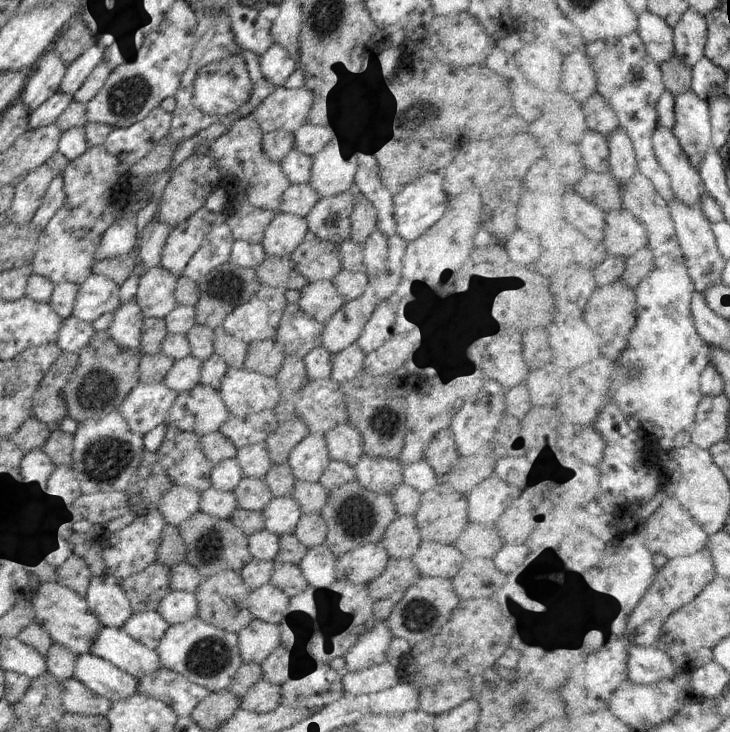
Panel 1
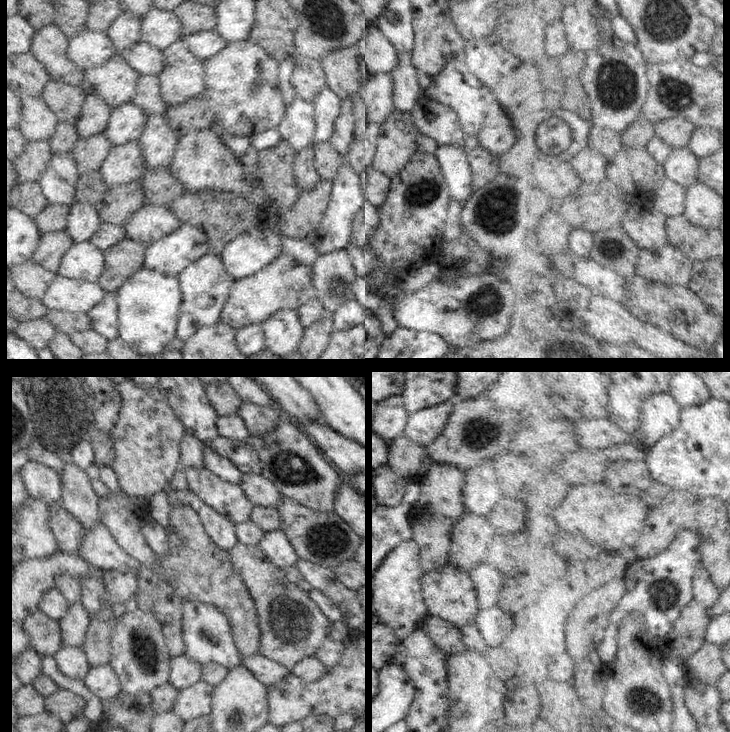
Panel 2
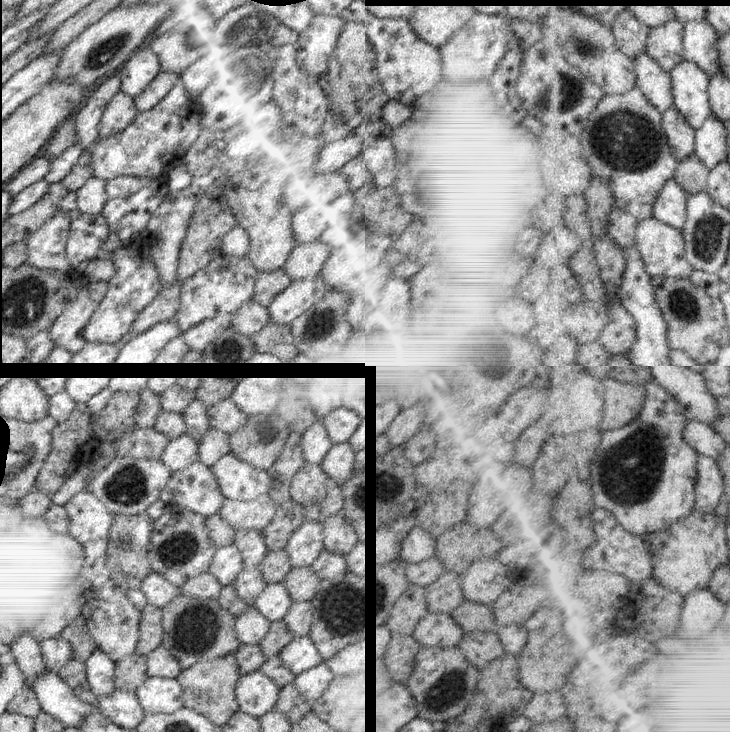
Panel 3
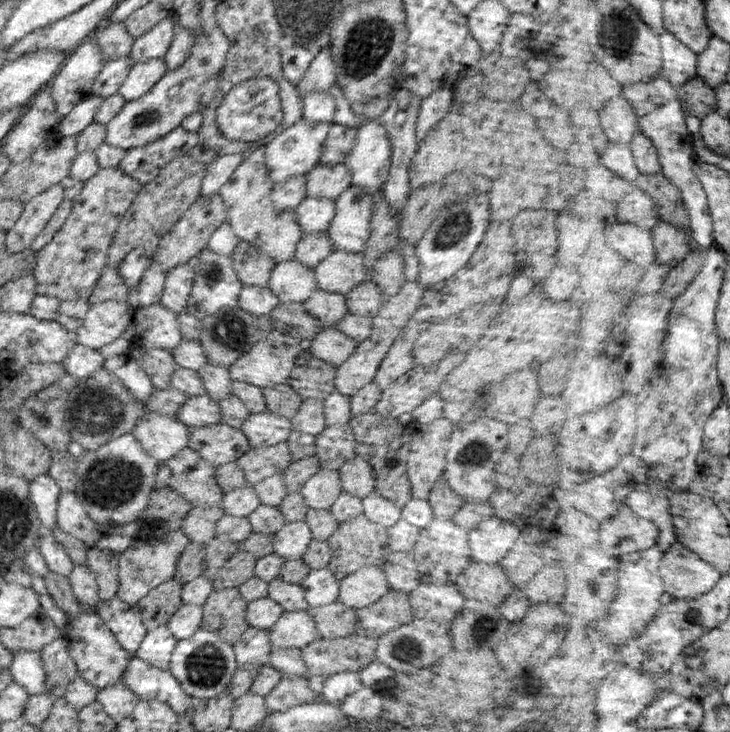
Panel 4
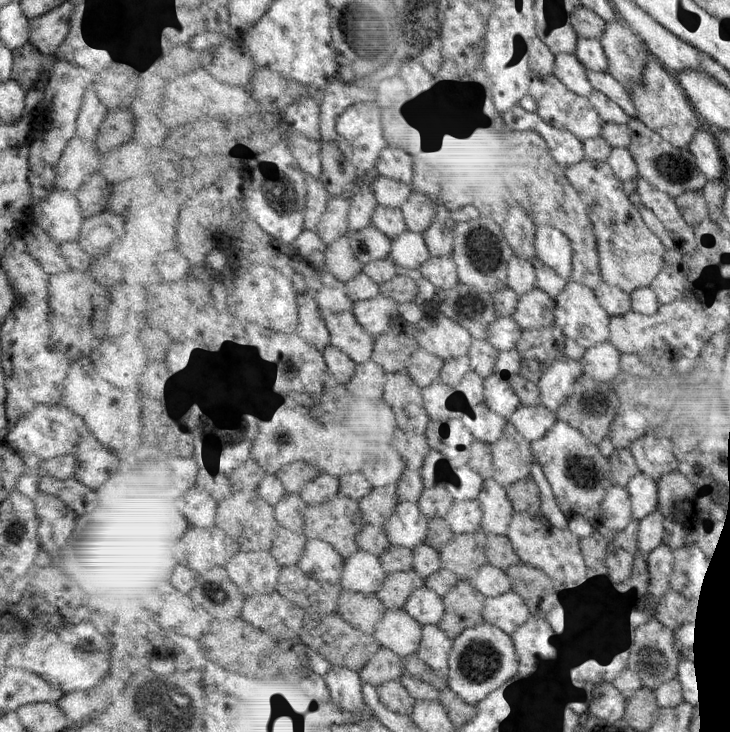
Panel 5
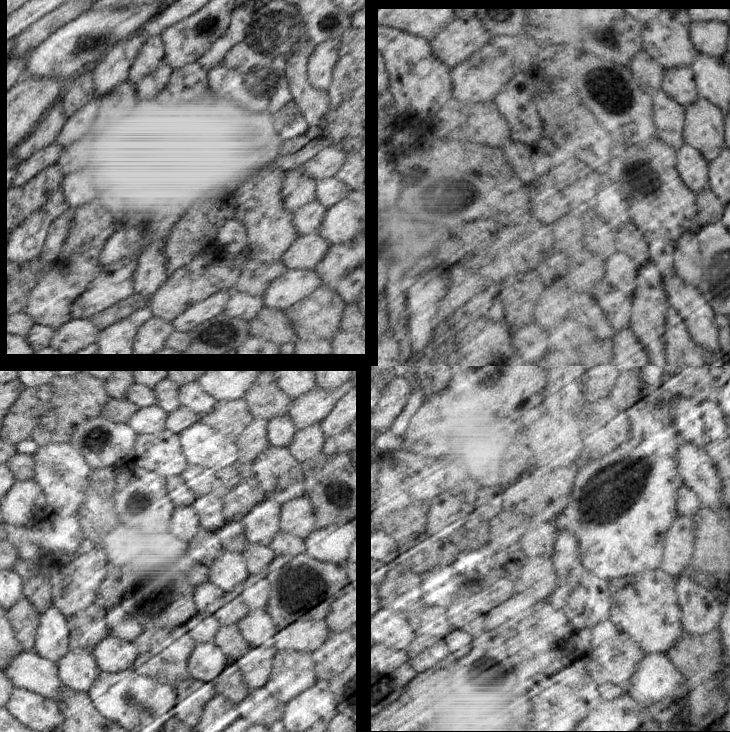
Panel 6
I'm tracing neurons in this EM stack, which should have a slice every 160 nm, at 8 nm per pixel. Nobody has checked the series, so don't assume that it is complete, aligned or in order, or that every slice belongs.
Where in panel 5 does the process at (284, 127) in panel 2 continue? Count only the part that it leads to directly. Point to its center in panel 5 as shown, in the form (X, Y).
(613, 515)

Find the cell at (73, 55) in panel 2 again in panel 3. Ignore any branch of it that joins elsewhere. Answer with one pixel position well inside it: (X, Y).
(237, 481)

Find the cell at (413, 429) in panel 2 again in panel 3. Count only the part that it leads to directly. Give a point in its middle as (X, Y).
(683, 136)

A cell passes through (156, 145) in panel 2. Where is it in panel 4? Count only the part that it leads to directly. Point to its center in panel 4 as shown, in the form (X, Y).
(200, 525)

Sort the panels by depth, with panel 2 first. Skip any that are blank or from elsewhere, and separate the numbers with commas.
2, 5, 4, 1, 6, 3

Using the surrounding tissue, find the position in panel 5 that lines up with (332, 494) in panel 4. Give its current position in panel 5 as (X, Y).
(373, 469)

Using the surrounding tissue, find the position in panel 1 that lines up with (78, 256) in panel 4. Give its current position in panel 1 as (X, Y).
(74, 239)

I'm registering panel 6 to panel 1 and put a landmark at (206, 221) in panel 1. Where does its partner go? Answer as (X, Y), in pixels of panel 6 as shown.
(205, 279)

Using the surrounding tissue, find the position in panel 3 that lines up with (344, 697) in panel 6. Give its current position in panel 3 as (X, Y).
(415, 702)

